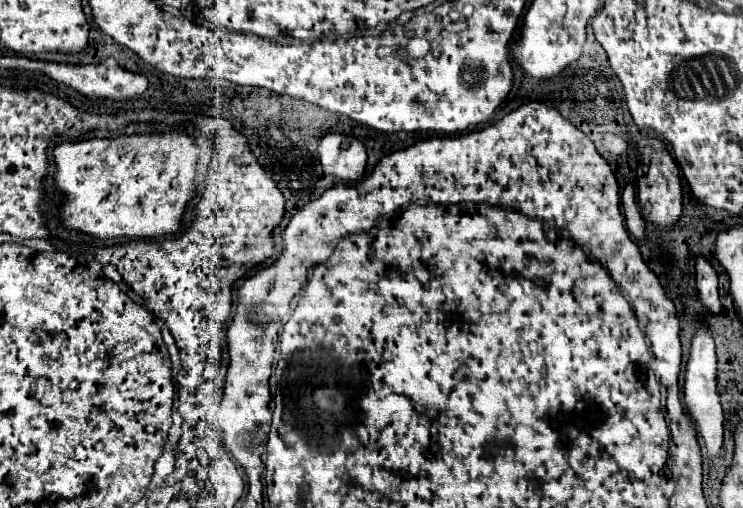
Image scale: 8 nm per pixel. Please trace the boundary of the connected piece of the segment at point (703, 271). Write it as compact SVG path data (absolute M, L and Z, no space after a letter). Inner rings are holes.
M699 255L695 261L697 269L697 289L699 289L699 299L703 301L705 309L709 313L721 311L719 303L719 293L717 293L717 273L711 265L711 261L705 255Z

